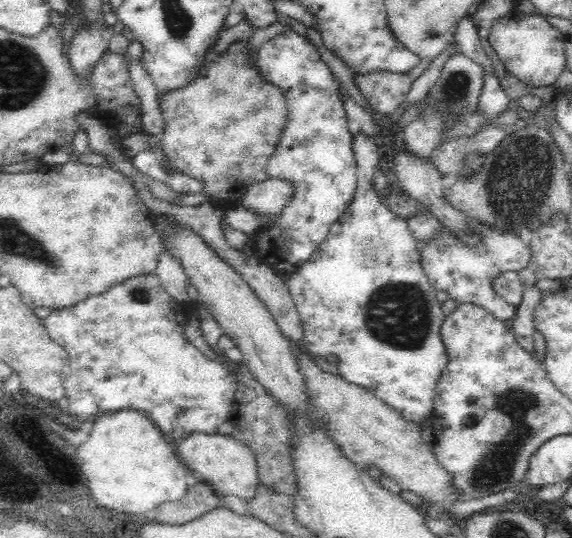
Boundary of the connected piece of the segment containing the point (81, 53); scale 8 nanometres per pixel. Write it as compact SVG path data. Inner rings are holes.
M92 22L86 30L78 30L72 38L72 46L68 50L68 62L80 80L88 80L100 62L100 56L110 44L114 36L114 28L106 22Z

